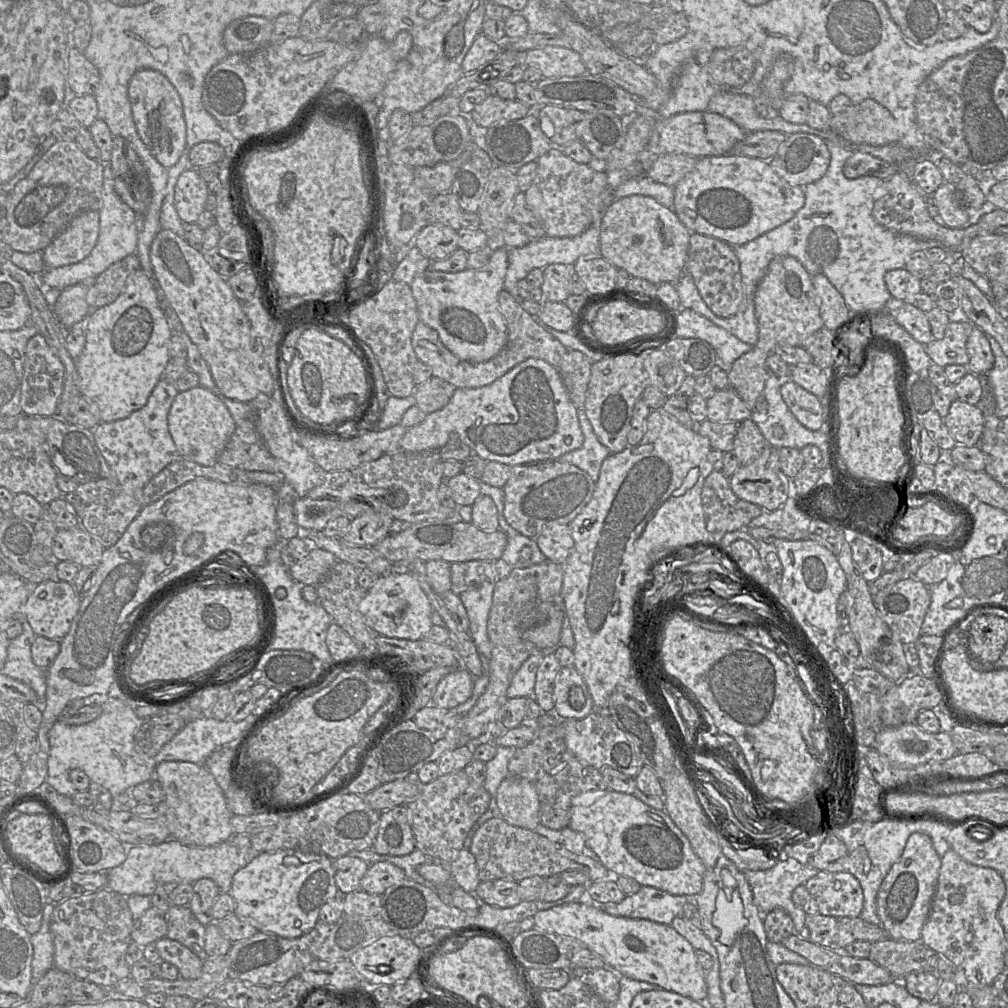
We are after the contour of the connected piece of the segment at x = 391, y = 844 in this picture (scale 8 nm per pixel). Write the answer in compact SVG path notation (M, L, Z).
M407 805L380 813L372 849L381 855L405 856L416 849Z

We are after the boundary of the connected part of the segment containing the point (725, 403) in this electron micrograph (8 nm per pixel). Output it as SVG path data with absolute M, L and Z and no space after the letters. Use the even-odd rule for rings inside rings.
M732 389L717 390L707 400L707 419L719 423L741 423L749 419L752 410Z

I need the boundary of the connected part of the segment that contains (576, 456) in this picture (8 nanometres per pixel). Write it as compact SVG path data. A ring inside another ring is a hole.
M578 408L577 415L584 436L583 444L581 447L559 456L556 460L577 466L596 482L602 462L611 454L611 451L598 440L584 408Z

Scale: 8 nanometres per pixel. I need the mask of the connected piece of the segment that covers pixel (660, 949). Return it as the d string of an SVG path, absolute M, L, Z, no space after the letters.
M574 902L539 911L533 916L533 921L536 929L571 937L584 944L600 956L607 964L607 967L617 971L621 976L651 983L659 989L678 993L697 1002L707 1001L707 972L702 969L698 962L696 950L671 925L645 919L612 916L604 912L600 906L593 902Z

